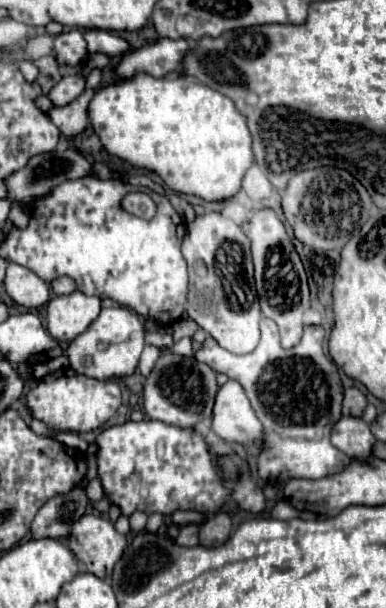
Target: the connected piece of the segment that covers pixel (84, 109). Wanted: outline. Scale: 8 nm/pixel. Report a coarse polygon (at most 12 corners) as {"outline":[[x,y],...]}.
{"outline":[[88,89],[66,107],[52,107],[48,119],[66,137],[88,125]]}

